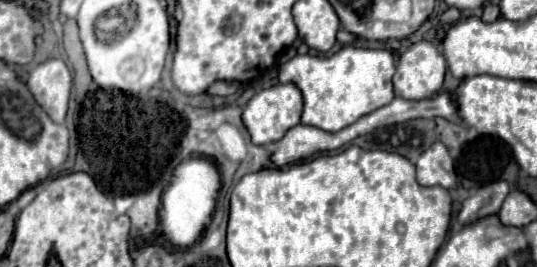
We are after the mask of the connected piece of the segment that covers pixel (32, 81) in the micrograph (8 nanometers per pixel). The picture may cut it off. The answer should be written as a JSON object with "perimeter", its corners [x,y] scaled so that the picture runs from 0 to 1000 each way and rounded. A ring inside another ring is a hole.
{"perimeter":[[[89,221],[60,258],[48,303],[60,363],[101,461],[119,461],[134,333],[130,258],[115,221]]]}

